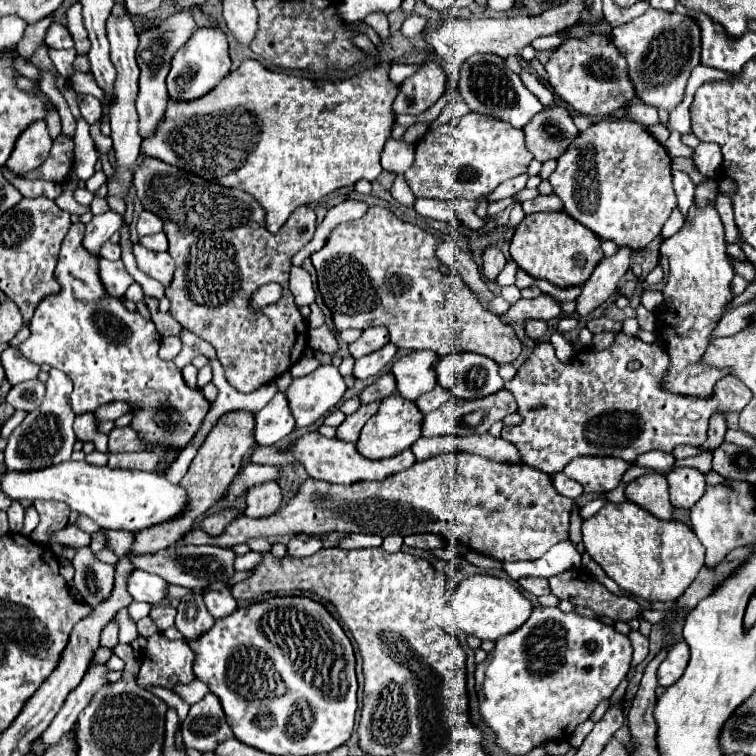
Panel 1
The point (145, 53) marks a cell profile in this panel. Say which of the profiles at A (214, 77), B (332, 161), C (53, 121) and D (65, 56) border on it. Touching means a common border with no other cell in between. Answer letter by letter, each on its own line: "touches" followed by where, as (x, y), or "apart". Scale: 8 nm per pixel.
A: touches (171, 60)
B: touches (159, 120)
C: apart
D: apart

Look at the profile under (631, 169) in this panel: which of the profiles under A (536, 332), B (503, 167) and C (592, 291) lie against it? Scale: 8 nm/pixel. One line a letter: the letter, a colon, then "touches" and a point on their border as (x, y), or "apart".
A: apart
B: apart
C: touches (628, 246)

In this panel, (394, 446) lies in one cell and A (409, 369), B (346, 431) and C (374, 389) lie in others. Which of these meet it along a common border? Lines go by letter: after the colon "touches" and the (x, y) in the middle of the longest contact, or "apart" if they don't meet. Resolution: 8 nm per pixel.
A: touches (405, 397)
B: touches (367, 420)
C: touches (389, 395)

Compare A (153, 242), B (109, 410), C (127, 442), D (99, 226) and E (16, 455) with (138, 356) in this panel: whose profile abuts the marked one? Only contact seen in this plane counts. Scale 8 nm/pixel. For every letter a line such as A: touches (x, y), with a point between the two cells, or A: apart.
A: apart
B: touches (114, 401)
C: touches (138, 437)
D: touches (83, 245)
E: touches (72, 387)

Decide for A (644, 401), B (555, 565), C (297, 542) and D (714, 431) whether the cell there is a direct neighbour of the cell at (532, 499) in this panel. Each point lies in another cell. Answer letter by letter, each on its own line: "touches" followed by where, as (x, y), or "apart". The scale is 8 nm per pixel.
A: touches (537, 469)
B: touches (538, 557)
C: touches (305, 532)
D: apart

